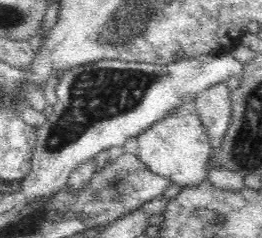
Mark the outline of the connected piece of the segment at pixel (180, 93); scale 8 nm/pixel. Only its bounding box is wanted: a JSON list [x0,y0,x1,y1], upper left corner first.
[20,52,244,203]

